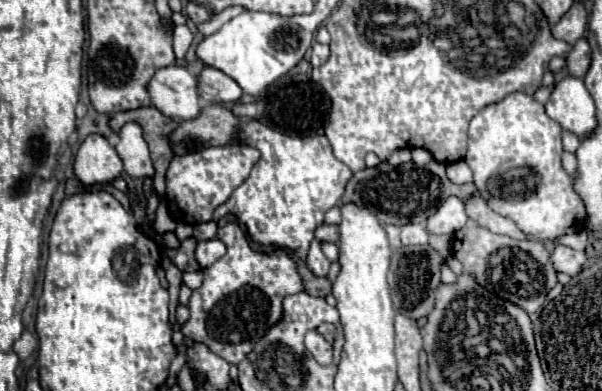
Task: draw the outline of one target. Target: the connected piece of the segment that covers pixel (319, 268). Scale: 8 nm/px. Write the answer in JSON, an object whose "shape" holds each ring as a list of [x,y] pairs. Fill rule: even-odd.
{"shape":[[[318,240],[312,242],[310,252],[308,252],[308,258],[306,258],[306,264],[308,264],[308,268],[310,268],[316,276],[326,276],[326,274],[328,274],[330,262],[328,262],[328,258],[324,256],[324,252],[322,252]]]}

